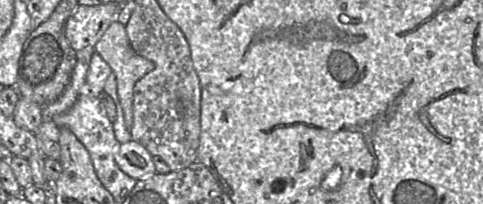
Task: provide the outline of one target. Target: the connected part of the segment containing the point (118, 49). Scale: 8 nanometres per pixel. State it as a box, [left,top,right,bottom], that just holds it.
[93,21,154,130]

